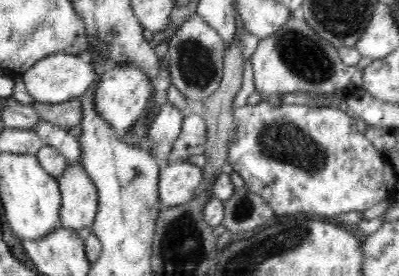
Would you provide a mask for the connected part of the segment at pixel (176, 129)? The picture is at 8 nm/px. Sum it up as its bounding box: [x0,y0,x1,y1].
[149,102,183,168]

